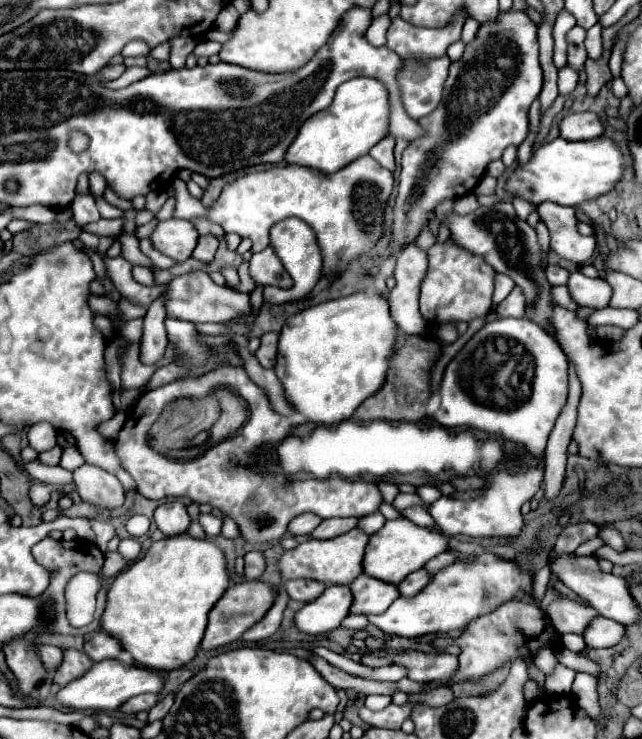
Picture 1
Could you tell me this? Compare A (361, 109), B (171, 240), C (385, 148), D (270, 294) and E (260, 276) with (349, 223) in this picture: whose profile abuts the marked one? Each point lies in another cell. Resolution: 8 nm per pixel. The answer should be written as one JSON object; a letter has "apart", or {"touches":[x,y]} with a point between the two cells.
{"A":{"touches":[325,171]},"B":{"touches":[181,219]},"C":{"touches":[379,163]},"D":{"touches":[310,227]},"E":{"touches":[261,249]}}

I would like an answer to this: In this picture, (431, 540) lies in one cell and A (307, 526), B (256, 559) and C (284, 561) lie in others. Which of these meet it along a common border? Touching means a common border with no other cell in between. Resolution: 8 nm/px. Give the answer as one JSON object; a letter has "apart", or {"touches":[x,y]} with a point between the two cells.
{"A":"apart","B":"apart","C":{"touches":[363,554]}}

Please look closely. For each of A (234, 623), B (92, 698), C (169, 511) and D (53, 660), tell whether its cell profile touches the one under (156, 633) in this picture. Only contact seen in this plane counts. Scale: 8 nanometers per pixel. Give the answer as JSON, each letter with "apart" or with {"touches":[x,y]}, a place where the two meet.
{"A":{"touches":[208,614]},"B":{"touches":[147,668]},"C":{"touches":[173,535]},"D":"apart"}

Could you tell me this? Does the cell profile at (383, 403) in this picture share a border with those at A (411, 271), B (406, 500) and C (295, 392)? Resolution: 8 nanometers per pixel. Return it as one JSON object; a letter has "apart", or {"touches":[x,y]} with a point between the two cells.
{"A":{"touches":[415,334]},"B":"apart","C":{"touches":[381,385]}}

